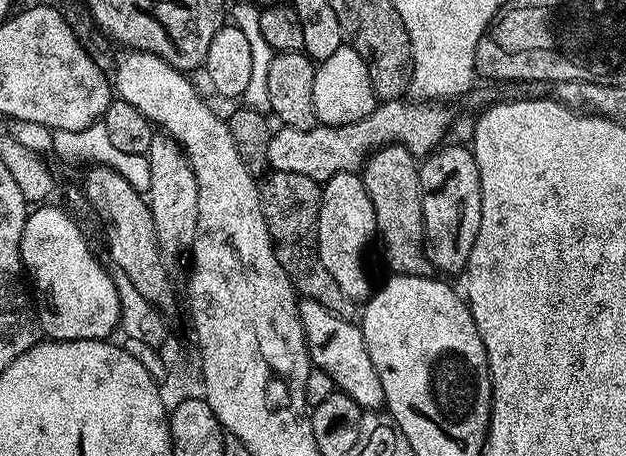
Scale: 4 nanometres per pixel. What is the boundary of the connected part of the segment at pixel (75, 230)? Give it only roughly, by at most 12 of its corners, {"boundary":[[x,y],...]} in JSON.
{"boundary":[[27,213],[22,264],[41,333],[109,339],[114,274],[73,216]]}

